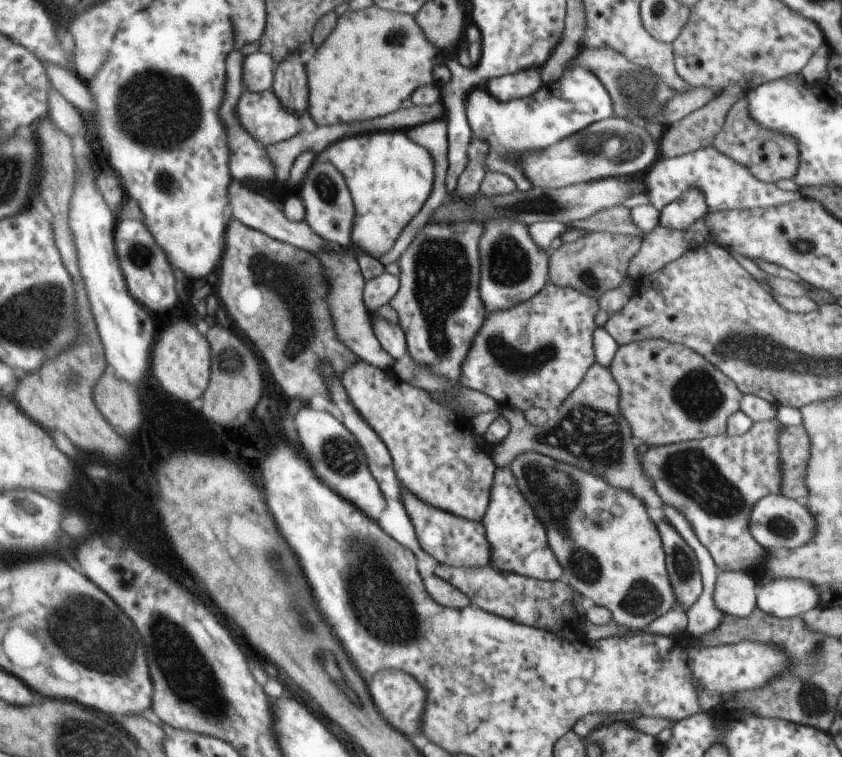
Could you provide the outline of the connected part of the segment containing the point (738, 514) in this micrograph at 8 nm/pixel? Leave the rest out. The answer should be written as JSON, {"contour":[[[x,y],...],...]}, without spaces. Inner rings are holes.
{"contour":[[[773,418],[771,420],[759,421],[752,423],[747,432],[744,432],[741,436],[731,436],[726,432],[720,435],[715,435],[712,437],[705,437],[702,439],[693,439],[690,441],[685,441],[682,443],[673,443],[670,445],[658,447],[649,447],[639,458],[640,465],[642,466],[644,475],[652,480],[652,485],[654,486],[655,492],[659,495],[659,498],[663,503],[673,506],[676,508],[689,522],[693,532],[697,537],[697,540],[707,549],[711,558],[713,559],[714,566],[719,571],[741,571],[749,572],[752,567],[755,567],[757,563],[761,562],[761,558],[767,554],[760,544],[757,544],[756,539],[752,536],[750,525],[751,525],[751,512],[752,508],[756,506],[756,502],[759,499],[763,499],[769,495],[776,495],[780,492],[780,488],[783,487],[781,482],[780,473],[780,447],[779,438],[782,431],[782,424],[779,419]]]}

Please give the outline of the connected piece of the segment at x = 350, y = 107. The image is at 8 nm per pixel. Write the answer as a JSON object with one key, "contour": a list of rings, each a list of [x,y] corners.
{"contour":[[[374,4],[367,8],[348,8],[338,17],[338,23],[307,63],[309,106],[308,112],[319,127],[363,122],[382,117],[401,108],[412,92],[420,86],[435,84],[432,68],[443,62],[443,56],[422,33],[413,16],[391,12]]]}

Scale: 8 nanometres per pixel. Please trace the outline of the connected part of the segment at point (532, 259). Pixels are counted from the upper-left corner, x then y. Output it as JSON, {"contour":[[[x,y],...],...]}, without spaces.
{"contour":[[[511,219],[482,220],[478,291],[487,316],[490,312],[505,310],[514,304],[531,299],[533,295],[543,290],[548,280],[548,256],[529,237],[527,227],[525,223]]]}

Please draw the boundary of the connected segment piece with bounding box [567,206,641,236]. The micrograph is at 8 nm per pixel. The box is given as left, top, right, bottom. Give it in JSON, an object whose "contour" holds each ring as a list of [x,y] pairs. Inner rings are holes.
{"contour":[[[615,206],[601,209],[582,221],[573,221],[567,227],[583,231],[611,233],[612,235],[639,235],[641,230],[633,225],[629,209]]]}

